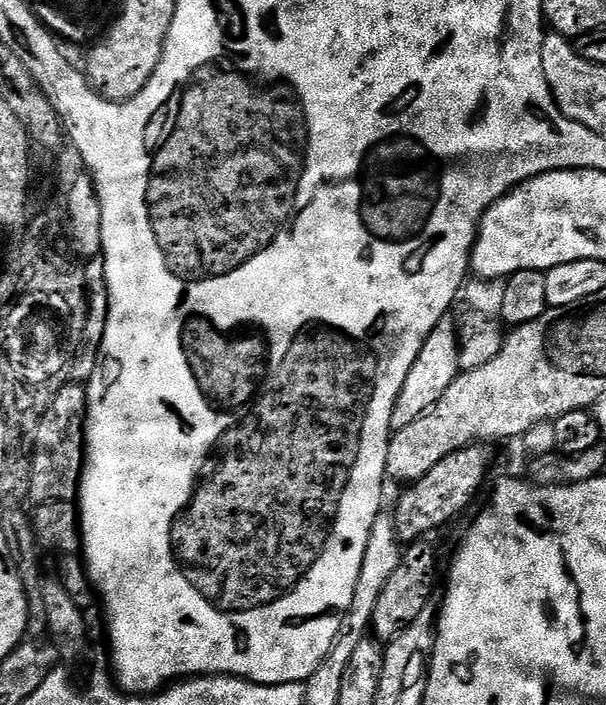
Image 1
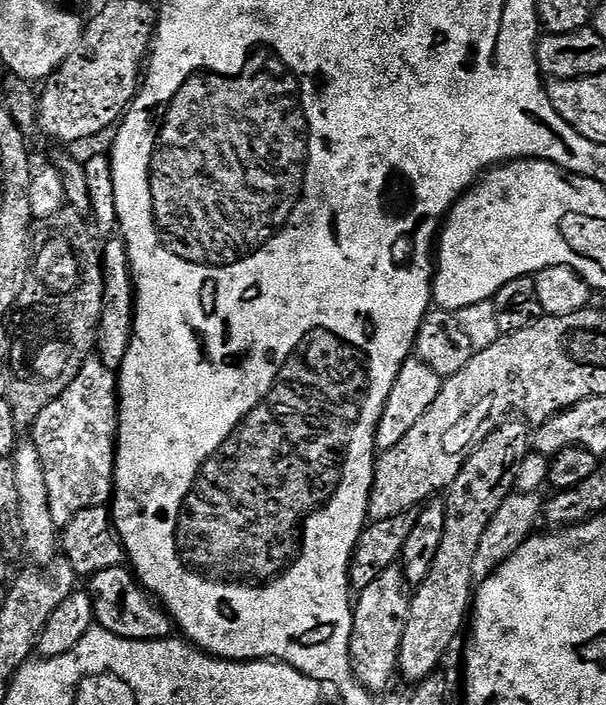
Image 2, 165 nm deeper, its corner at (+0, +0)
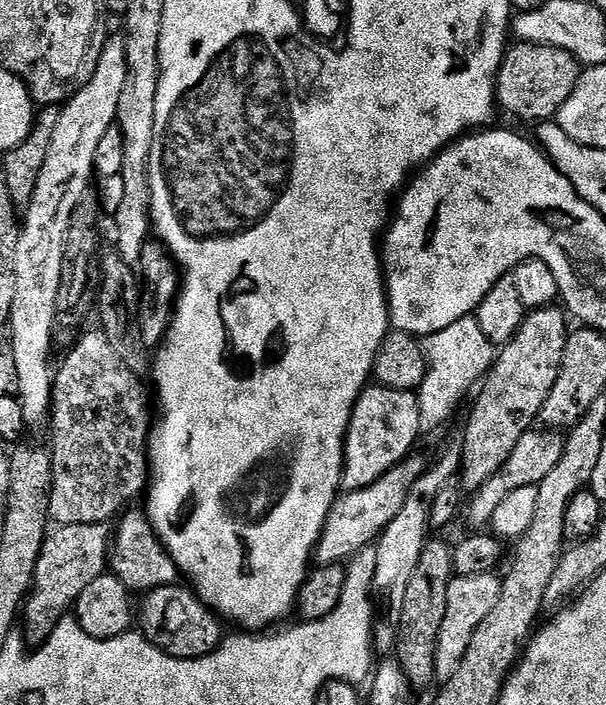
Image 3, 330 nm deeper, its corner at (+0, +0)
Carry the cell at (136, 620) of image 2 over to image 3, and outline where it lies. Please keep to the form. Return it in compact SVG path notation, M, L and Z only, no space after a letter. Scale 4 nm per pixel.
M172 584L161 588L153 588L152 591L143 593L142 599L144 601L141 604L139 601L138 604L138 628L153 646L174 658L182 658L183 660L202 658L206 654L216 651L216 648L220 645L222 639L220 624L222 625L222 620L212 609L206 607L200 601L200 597L196 595L191 587L180 587Z

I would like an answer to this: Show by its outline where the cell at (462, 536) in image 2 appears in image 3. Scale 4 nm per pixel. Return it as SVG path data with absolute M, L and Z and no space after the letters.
M560 306L529 311L520 329L499 349L492 367L479 385L480 397L464 428L459 479L465 493L477 492L498 470L502 470L518 440L533 431L539 421L550 389L554 382L558 382L558 370L562 366L562 354L570 331L567 319L565 309Z

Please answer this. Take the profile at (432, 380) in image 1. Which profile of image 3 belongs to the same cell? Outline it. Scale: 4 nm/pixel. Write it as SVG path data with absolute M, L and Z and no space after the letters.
M369 386L358 398L344 439L344 492L362 490L408 459L422 433L416 392Z

